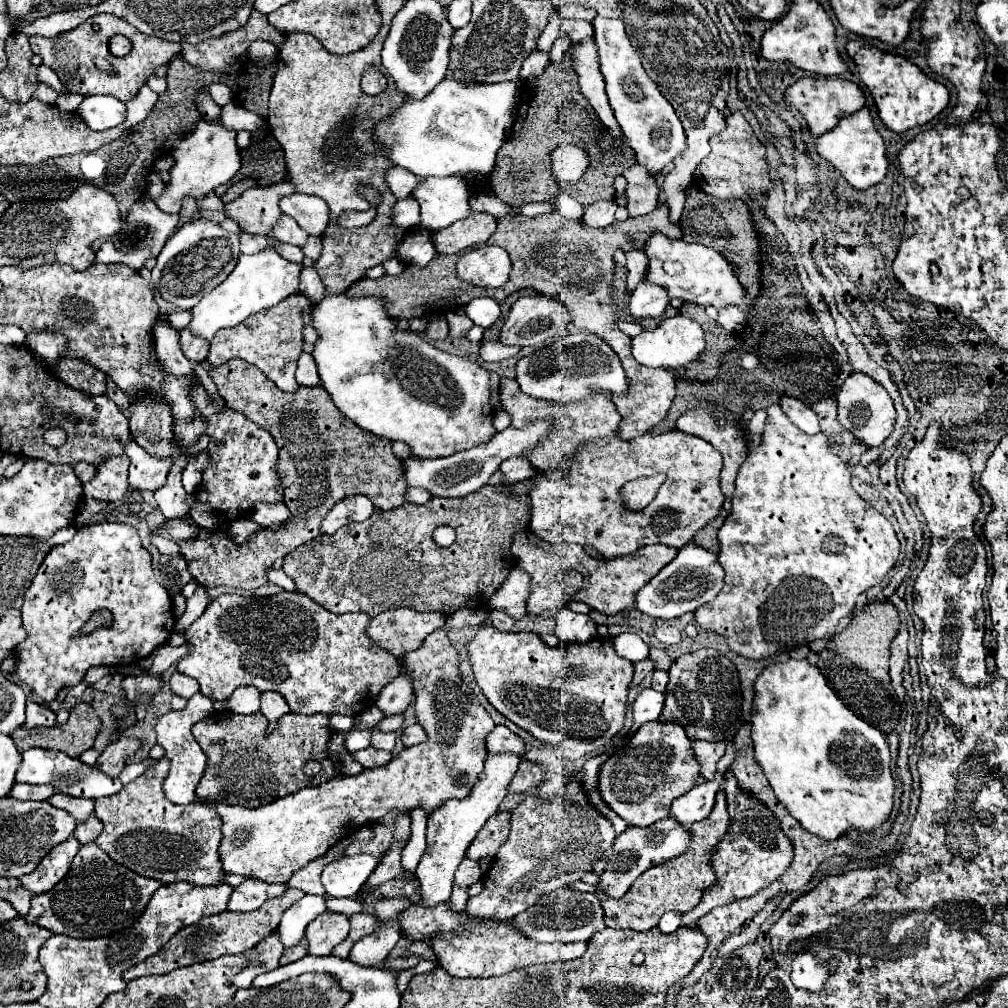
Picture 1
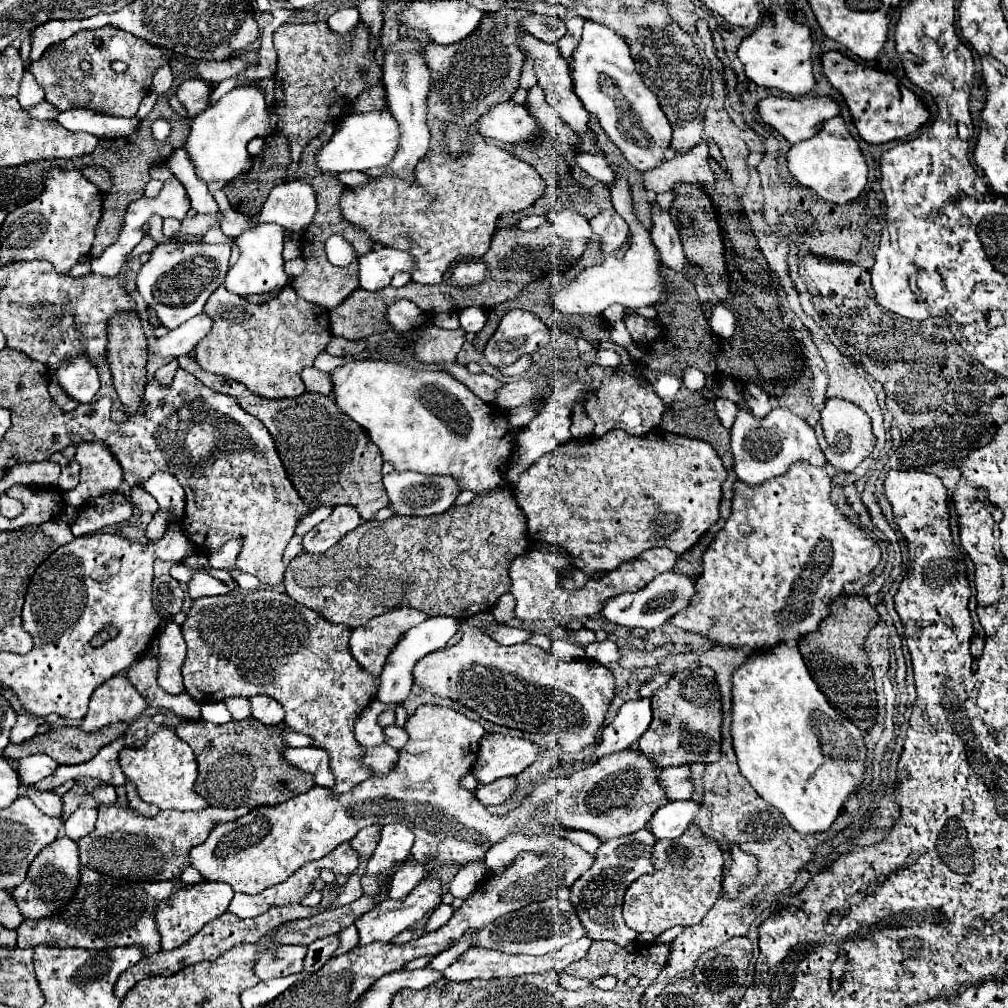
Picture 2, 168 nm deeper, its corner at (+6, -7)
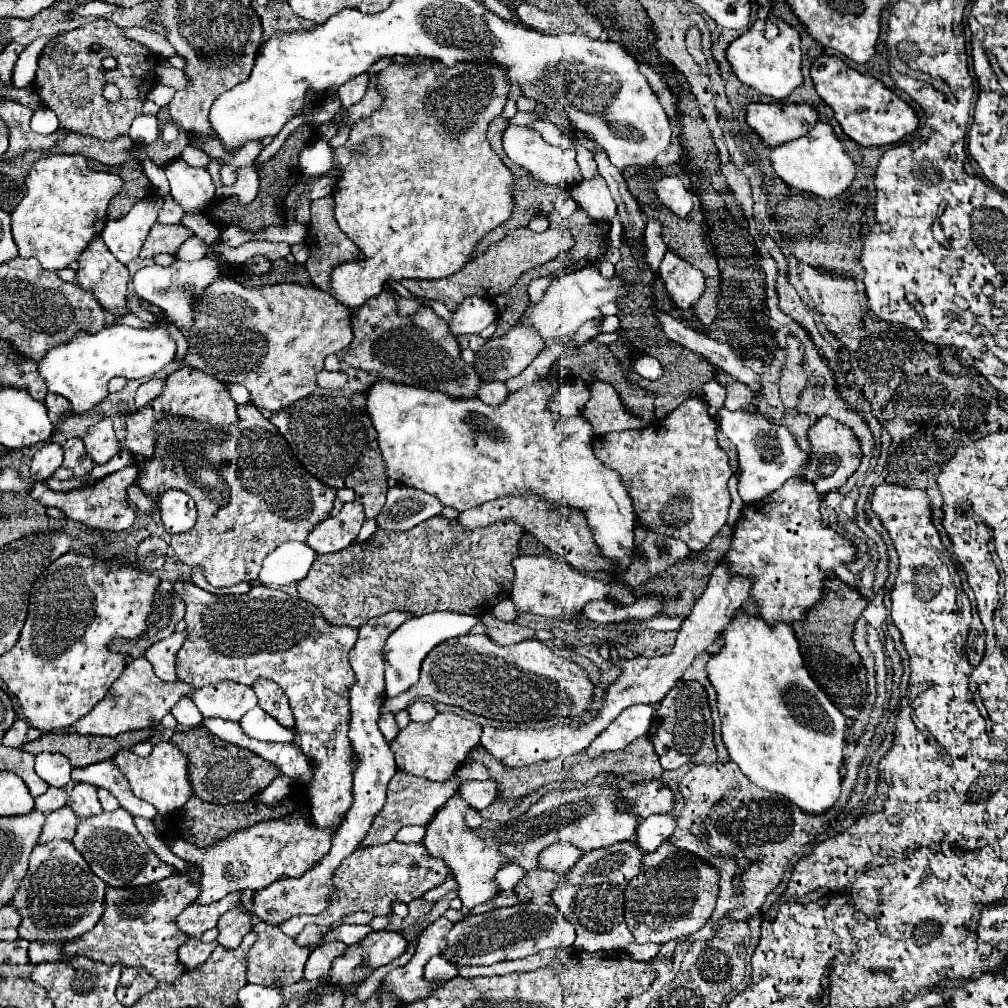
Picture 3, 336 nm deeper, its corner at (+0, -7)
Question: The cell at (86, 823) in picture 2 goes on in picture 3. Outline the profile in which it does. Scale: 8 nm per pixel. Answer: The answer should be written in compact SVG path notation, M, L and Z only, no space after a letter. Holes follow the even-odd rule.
M76 783L74 789L70 791L70 807L74 809L78 819L100 815L102 807L96 797L96 787L88 783Z

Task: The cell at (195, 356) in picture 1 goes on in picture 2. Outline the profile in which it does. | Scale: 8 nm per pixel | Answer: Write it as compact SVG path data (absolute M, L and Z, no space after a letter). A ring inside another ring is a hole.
M172 361L172 363L166 363L164 367L160 367L158 371L156 371L156 381L162 385L162 387L170 387L170 381L174 379L174 373L176 373L176 369L178 369L178 361Z

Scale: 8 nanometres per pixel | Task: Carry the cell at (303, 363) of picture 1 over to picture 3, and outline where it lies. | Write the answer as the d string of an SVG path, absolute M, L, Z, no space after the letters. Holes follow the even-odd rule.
M320 371L318 373L318 385L324 389L340 389L346 383L346 375L342 371L330 373L330 371Z

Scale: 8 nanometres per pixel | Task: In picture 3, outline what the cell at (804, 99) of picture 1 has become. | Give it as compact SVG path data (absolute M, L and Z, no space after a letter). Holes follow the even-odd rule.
M750 103L748 125L772 147L806 135L818 121L818 111L806 103Z

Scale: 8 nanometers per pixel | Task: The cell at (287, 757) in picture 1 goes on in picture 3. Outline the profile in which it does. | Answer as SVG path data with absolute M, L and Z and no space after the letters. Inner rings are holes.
M206 727L176 731L170 741L176 743L190 757L190 783L194 795L208 803L244 803L246 799L264 791L272 783L272 779L280 775L280 769L266 759L260 759L248 749L218 739Z

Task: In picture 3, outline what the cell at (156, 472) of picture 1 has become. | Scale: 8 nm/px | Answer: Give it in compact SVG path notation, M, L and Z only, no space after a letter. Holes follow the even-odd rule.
M166 491L160 501L160 519L170 535L188 531L196 521L196 505L184 491Z

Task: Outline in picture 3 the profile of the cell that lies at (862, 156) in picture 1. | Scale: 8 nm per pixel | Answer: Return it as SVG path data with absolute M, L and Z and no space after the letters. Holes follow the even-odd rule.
M816 123L816 127L808 135L774 147L770 153L770 161L778 177L784 179L790 187L806 193L814 193L824 199L834 199L846 193L858 173L856 163L844 151L842 141L836 137L832 125L828 123Z

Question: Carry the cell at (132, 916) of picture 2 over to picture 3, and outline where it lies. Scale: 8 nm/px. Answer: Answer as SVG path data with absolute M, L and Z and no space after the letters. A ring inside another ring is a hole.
M180 873L148 887L106 887L104 913L92 931L68 943L30 943L28 959L38 965L44 961L66 961L74 955L86 955L102 963L144 967L158 981L174 981L176 975L184 971L176 959L176 949L182 945L180 939L184 939L184 933L176 927L176 917L196 899L198 893L200 885Z

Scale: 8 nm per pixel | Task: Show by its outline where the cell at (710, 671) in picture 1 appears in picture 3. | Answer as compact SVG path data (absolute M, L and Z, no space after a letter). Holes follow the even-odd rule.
M680 681L658 705L648 739L652 741L664 771L678 769L686 763L716 763L718 755L712 739L712 715L704 685L698 681Z

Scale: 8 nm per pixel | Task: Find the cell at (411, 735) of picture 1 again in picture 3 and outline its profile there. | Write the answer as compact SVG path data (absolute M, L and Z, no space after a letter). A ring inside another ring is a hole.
M388 713L388 715L380 715L378 725L380 725L380 731L382 731L382 735L386 737L386 741L388 741L388 743L390 743L392 739L396 739L396 735L400 733L400 727L396 725L396 721L394 721L394 715L392 715L392 713Z

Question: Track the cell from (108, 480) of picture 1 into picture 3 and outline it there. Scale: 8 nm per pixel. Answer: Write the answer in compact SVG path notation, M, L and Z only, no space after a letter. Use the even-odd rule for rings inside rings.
M104 419L104 421L96 423L94 427L90 427L82 441L84 441L86 453L90 455L94 465L108 463L120 451L120 443L114 437L110 419Z

